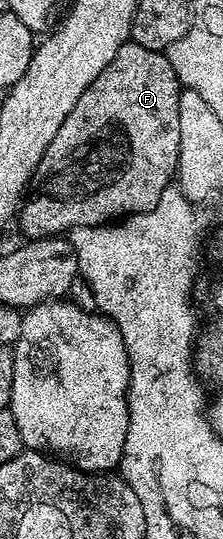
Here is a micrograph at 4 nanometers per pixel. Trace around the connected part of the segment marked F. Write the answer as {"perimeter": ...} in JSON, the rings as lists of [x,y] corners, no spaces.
{"perimeter":[[[131,41],[126,42],[122,45],[122,49],[118,49],[118,53],[114,53],[114,61],[110,61],[110,65],[106,65],[106,69],[102,69],[102,73],[98,73],[98,77],[94,77],[90,89],[86,89],[86,93],[82,93],[82,97],[78,97],[78,105],[74,105],[74,109],[70,109],[66,121],[62,121],[62,129],[58,129],[58,133],[54,133],[54,141],[50,141],[50,145],[46,145],[46,149],[42,153],[42,161],[36,172],[32,174],[30,195],[32,191],[33,199],[25,198],[19,208],[18,223],[20,219],[20,227],[25,231],[28,239],[56,237],[61,233],[71,232],[73,227],[102,227],[121,217],[141,215],[143,211],[149,211],[154,209],[154,205],[158,205],[162,193],[177,178],[180,166],[178,97],[182,90],[182,84],[176,80],[176,71],[172,68],[168,57],[165,52],[146,49]]]}

